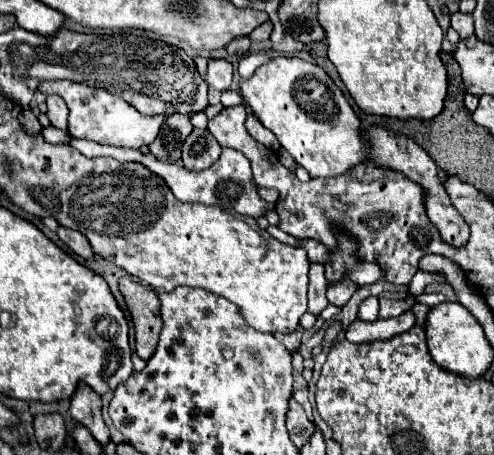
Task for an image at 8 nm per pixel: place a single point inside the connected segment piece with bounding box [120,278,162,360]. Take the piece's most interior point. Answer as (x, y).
(143, 302)

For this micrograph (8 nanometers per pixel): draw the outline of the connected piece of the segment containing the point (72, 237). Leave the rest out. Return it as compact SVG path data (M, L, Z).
M60 226L60 228L56 230L56 234L58 234L58 238L60 238L74 254L78 254L78 256L82 256L82 258L86 258L86 260L90 260L90 258L94 256L90 242L88 242L80 232Z

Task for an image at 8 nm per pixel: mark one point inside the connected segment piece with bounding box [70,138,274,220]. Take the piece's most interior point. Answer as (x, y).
(229, 184)

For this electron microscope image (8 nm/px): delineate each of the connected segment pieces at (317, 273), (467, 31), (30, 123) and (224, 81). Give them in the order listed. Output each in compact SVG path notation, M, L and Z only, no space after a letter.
M312 264L310 266L310 284L308 284L308 312L318 316L326 306L326 278L324 278L324 266L322 264Z
M454 12L452 14L452 28L460 34L460 38L468 38L474 34L474 20L472 14L462 14L462 12Z
M24 108L24 110L22 110L22 114L20 114L20 124L22 124L22 128L24 128L28 134L40 134L40 130L42 130L38 118L32 114L30 108Z
M208 60L208 74L206 74L206 82L210 88L216 90L226 90L232 84L232 64L228 60Z

